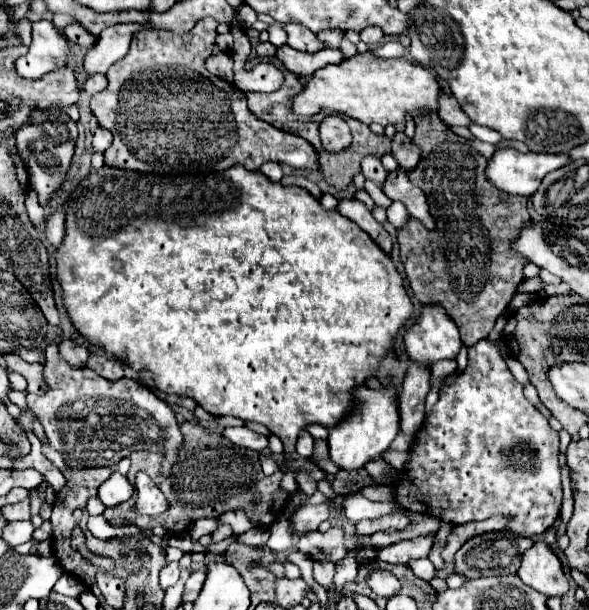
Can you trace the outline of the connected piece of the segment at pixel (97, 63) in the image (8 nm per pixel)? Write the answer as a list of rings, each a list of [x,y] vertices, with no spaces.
[[[120,24],[102,30],[96,44],[84,56],[86,74],[88,76],[106,74],[108,68],[128,52],[132,34],[136,34],[140,28],[142,26],[138,24]]]

